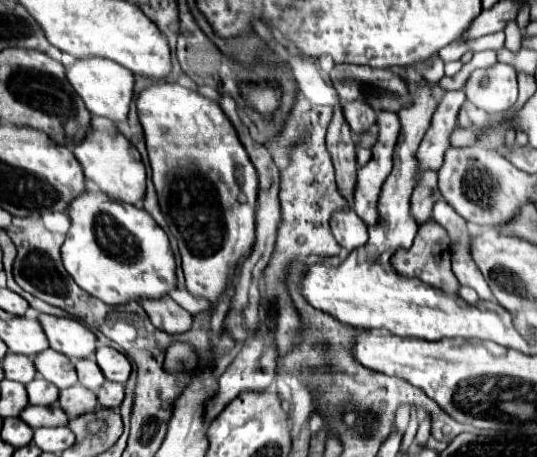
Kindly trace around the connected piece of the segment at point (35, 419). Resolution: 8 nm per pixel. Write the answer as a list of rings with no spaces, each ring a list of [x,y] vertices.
[[[58,404],[50,406],[26,406],[20,414],[20,418],[30,424],[32,428],[42,428],[42,426],[66,426],[68,416]]]

